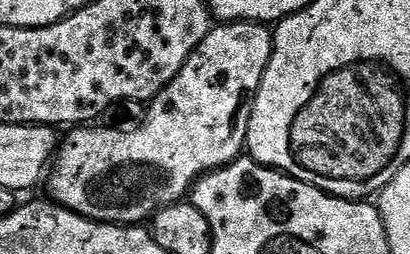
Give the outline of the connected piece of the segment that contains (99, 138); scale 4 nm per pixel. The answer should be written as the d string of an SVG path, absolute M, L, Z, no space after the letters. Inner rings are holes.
M265 23L211 26L208 37L200 41L180 73L147 106L146 119L142 123L133 129L78 125L67 139L65 136L61 140L56 166L48 175L49 198L86 219L119 225L145 224L164 208L183 202L207 171L228 167L243 154L252 105L273 52L274 36Z

